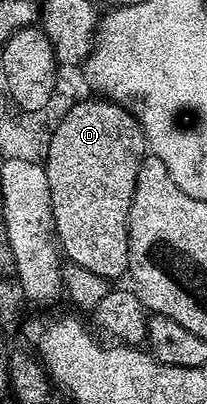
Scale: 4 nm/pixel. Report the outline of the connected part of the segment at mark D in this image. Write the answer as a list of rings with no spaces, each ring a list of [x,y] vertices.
[[[105,97],[79,98],[51,134],[44,160],[48,189],[52,197],[54,234],[61,254],[73,266],[88,269],[96,277],[115,281],[127,274],[128,213],[132,209],[132,193],[136,193],[136,177],[142,160],[148,154],[146,135],[138,119],[129,111]]]

